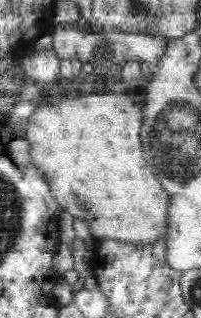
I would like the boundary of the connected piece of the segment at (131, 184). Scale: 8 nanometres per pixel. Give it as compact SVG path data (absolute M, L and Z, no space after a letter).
M99 87L99 91L89 91L87 95L77 96L75 98L53 99L49 101L49 97L38 98L39 105L27 119L27 128L23 130L21 138L27 142L27 156L29 162L37 168L41 180L45 180L49 193L53 196L53 200L57 202L61 210L68 211L75 218L87 222L91 235L96 239L99 238L115 238L121 241L129 241L135 244L147 244L155 242L160 238L166 237L166 214L167 214L167 194L163 193L159 180L153 175L151 169L147 167L147 162L143 158L143 150L141 150L141 140L139 140L139 129L141 129L142 121L142 104L138 102L138 93L117 94L111 93L104 87Z

